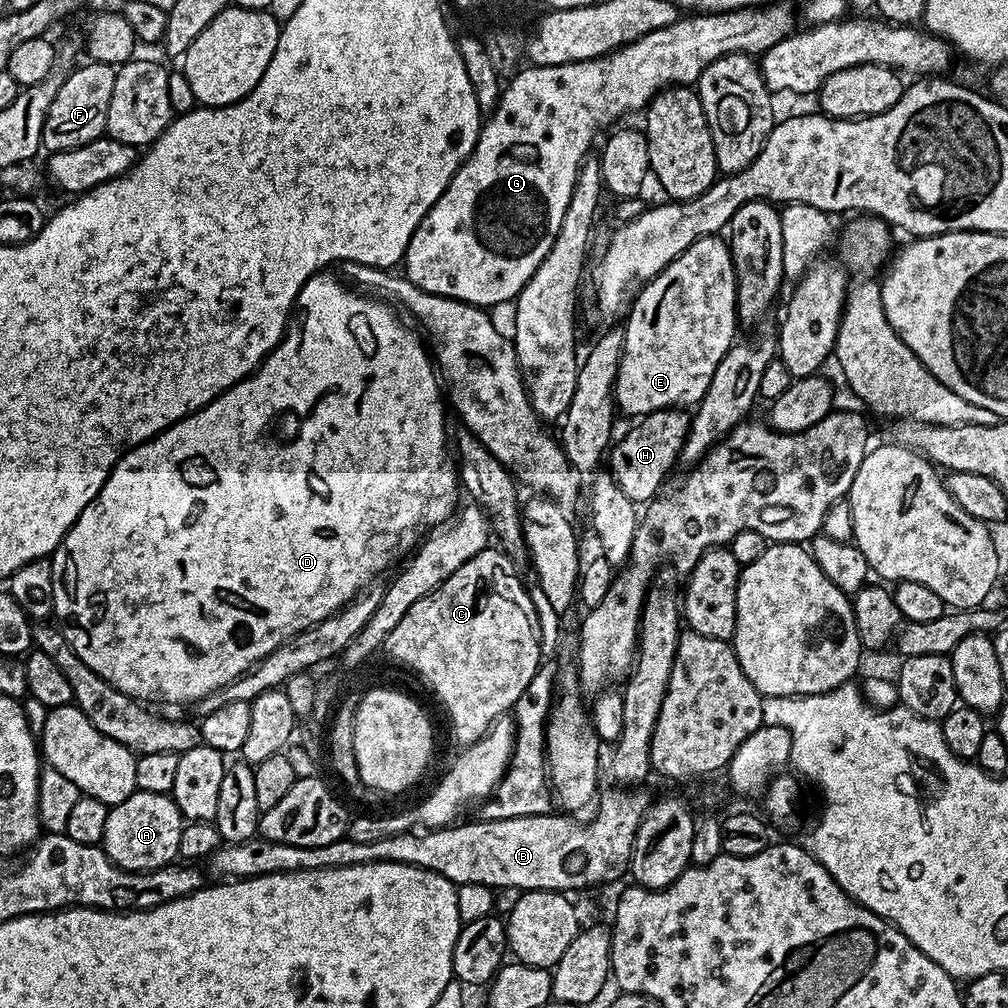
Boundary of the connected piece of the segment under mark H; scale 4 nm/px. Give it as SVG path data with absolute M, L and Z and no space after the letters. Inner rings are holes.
M663 408L651 412L648 416L639 417L638 422L633 423L636 425L621 440L619 437L611 445L610 471L618 486L622 486L622 494L626 494L626 498L630 498L633 502L647 502L664 487L669 479L668 471L671 470L672 463L677 463L681 459L689 421L690 416L687 411L680 408Z

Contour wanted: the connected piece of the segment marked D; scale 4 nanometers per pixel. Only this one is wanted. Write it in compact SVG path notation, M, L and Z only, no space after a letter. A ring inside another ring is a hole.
M328 270L317 271L315 276L311 276L300 287L300 293L296 296L294 311L288 321L288 330L284 337L280 339L280 345L262 361L259 368L252 375L247 376L245 380L239 380L237 384L230 386L222 394L218 394L218 398L214 398L208 404L199 405L195 412L190 413L186 418L182 418L177 424L171 424L164 432L159 432L152 439L147 440L145 444L140 444L137 448L131 449L121 456L120 461L112 467L112 472L106 478L102 490L89 502L86 510L82 510L82 514L74 522L74 526L65 534L64 541L59 544L50 557L52 573L54 574L54 616L63 625L62 631L66 642L70 642L74 654L78 654L78 658L82 658L82 662L86 662L86 666L90 666L90 670L94 670L94 674L98 674L103 680L110 682L110 686L122 690L126 695L132 696L138 701L161 700L164 704L189 703L188 705L191 705L195 701L206 698L206 694L214 694L214 690L234 682L238 677L244 675L246 670L253 668L259 660L266 658L266 654L270 654L275 648L282 646L282 642L286 642L294 634L305 632L306 629L314 627L318 622L322 622L342 611L355 596L359 596L363 589L369 587L375 581L372 579L379 572L384 572L391 566L392 555L403 544L413 543L412 545L415 545L421 534L427 533L435 528L437 524L447 524L449 520L453 519L454 513L457 511L458 468L453 461L452 464L448 461L448 452L450 456L450 432L448 436L448 428L444 425L446 404L442 399L442 388L438 383L433 361L430 359L429 353L428 356L424 353L423 342L416 337L417 329L415 327L412 327L413 329L407 328L396 317L397 309L391 303L385 302L375 295L365 294L363 291L349 286L339 275L337 275L338 277L331 276L330 273L331 271Z

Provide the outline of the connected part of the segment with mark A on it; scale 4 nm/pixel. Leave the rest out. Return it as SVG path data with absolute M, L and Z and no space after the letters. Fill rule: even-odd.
M135 790L120 805L109 807L102 847L119 868L125 868L128 872L153 872L155 868L164 868L179 857L178 841L182 838L185 823L171 795Z

